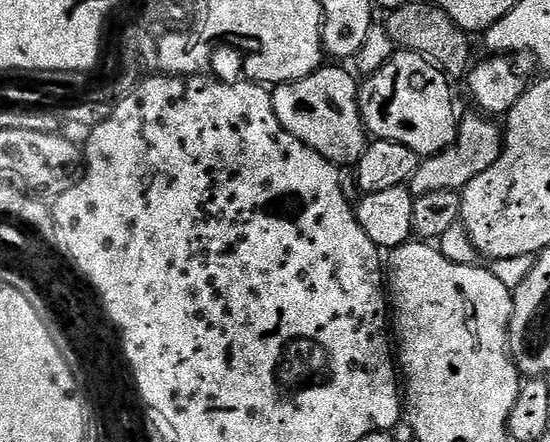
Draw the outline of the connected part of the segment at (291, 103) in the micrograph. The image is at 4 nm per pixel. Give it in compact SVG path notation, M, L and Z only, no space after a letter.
M321 66L301 80L275 85L271 89L274 114L278 114L278 122L294 134L294 138L322 154L322 158L331 164L352 166L366 147L366 129L359 110L358 80L344 69L347 67L328 67Z

